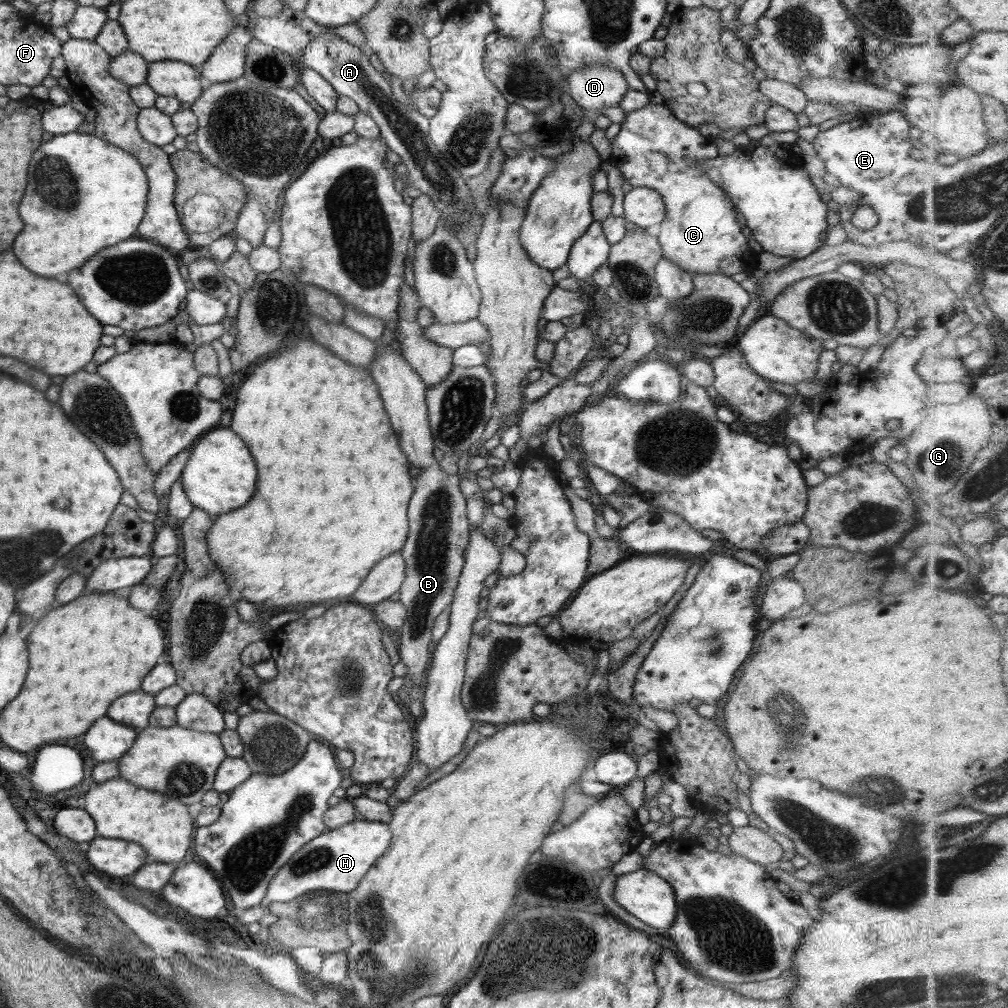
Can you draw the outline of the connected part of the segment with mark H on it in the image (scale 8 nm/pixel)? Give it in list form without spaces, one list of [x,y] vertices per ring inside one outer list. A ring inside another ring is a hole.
[[[353,821],[335,829],[327,829],[297,850],[272,878],[262,906],[290,902],[306,892],[336,891],[348,894],[370,870],[370,866],[388,850],[392,839],[389,824],[375,821]]]

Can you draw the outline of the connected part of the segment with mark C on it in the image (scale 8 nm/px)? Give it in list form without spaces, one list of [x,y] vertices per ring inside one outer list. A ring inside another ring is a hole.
[[[650,102],[640,110],[626,113],[621,130],[610,146],[612,147],[610,161],[622,172],[626,182],[633,187],[654,189],[662,195],[666,218],[660,223],[658,238],[664,258],[668,258],[670,262],[692,274],[724,274],[730,277],[738,272],[752,273],[753,266],[746,262],[746,254],[752,252],[746,244],[746,236],[742,236],[740,232],[741,225],[736,219],[735,208],[732,208],[734,204],[730,204],[732,201],[728,200],[725,192],[704,174],[702,168],[702,160],[719,155],[718,147],[711,138],[702,136],[698,128],[680,122],[666,104]]]

